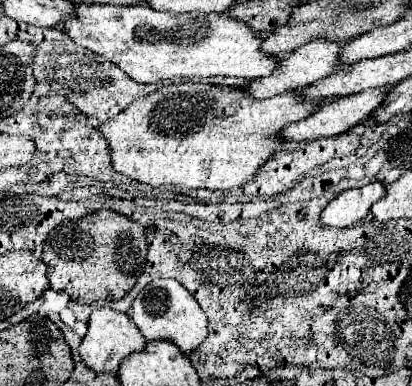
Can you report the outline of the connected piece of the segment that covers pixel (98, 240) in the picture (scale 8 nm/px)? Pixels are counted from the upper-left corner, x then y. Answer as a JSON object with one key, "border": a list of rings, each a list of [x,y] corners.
{"border":[[[96,210],[84,218],[60,224],[44,242],[56,246],[56,254],[42,254],[48,266],[52,290],[66,292],[74,302],[92,304],[96,300],[122,298],[144,272],[146,264],[146,232],[144,226],[120,216],[114,210]]]}

